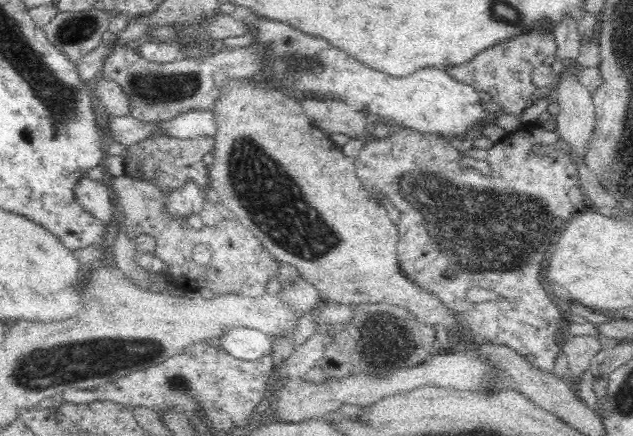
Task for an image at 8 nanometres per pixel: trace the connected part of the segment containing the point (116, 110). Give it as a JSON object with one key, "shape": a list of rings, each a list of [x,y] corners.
{"shape":[[[99,77],[92,84],[92,91],[99,100],[99,106],[102,106],[104,112],[109,116],[127,116],[130,114],[129,97],[117,84],[117,81]]]}

